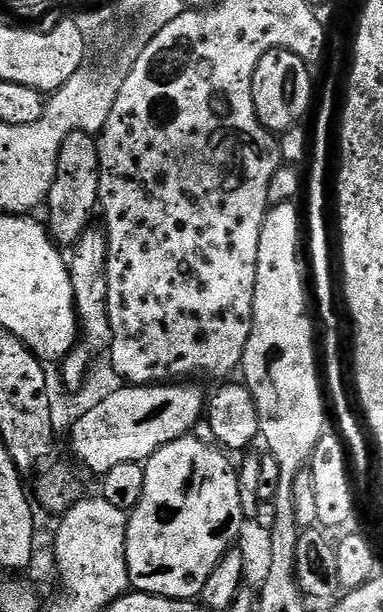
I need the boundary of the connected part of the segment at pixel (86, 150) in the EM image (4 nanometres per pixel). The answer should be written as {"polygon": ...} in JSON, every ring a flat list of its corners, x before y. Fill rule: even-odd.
{"polygon":[[72,131,58,153,56,180,46,200,48,219,46,226,61,248,71,248,82,237,82,233,93,222,92,210,97,210,100,201,100,162,96,139,84,131]]}

